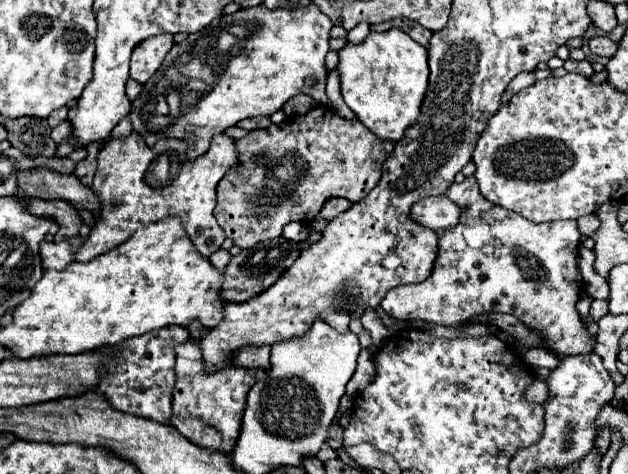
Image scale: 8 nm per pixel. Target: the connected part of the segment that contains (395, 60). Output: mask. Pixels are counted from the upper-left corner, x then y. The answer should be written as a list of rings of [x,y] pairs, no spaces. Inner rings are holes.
[[[403,30],[383,34],[371,32],[361,44],[351,44],[339,52],[341,94],[355,116],[381,140],[399,142],[411,124],[417,124],[423,96],[427,92],[429,64],[427,48],[417,44]]]

